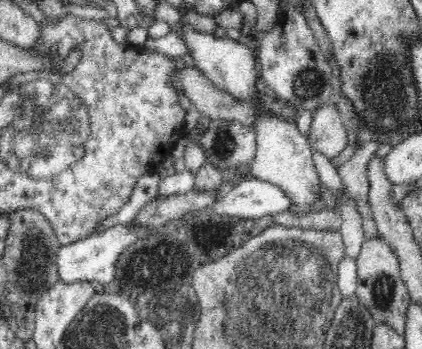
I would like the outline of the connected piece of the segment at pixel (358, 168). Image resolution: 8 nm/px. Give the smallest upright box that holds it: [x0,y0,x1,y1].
[338,140,379,238]

